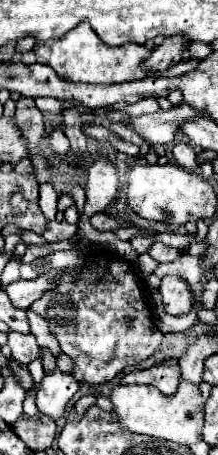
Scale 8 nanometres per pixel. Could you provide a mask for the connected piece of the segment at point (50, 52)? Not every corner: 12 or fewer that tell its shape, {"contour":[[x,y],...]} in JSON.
{"contour":[[87,22],[33,48],[71,82],[149,74],[147,46],[109,48]]}

